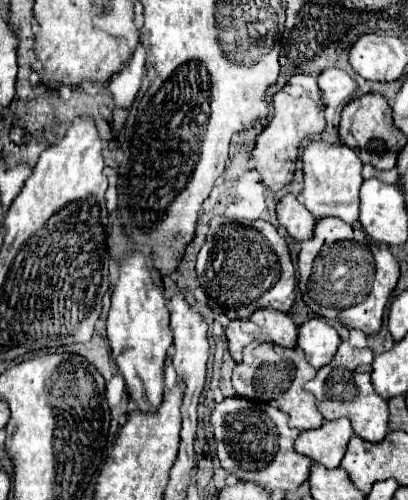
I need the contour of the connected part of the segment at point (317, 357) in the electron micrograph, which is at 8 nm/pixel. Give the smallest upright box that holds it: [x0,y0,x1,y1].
[297,318,341,370]

